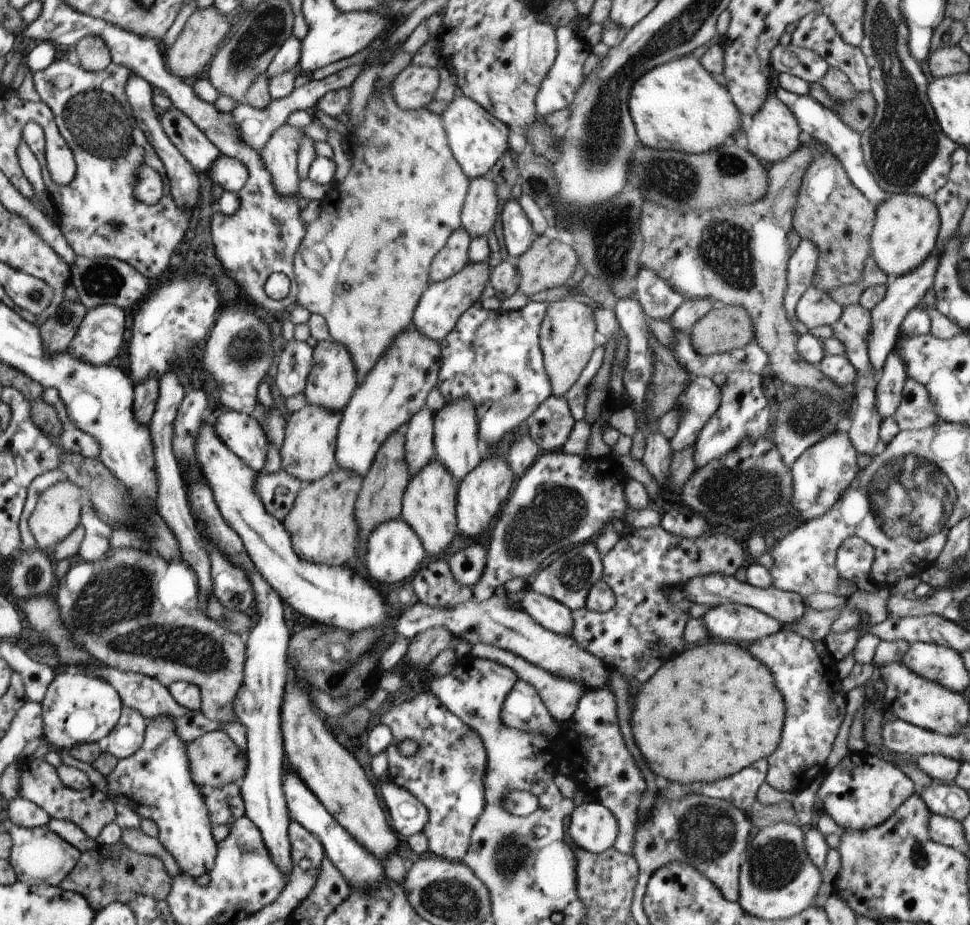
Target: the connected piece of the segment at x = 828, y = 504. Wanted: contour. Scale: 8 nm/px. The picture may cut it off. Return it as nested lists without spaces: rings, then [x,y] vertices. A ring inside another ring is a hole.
[[[837,432],[833,436],[827,436],[825,440],[811,446],[807,452],[803,452],[791,466],[791,506],[797,510],[799,518],[803,522],[817,520],[837,504],[845,488],[853,484],[853,478],[859,474],[857,462],[855,462],[855,448],[851,446],[847,432]]]

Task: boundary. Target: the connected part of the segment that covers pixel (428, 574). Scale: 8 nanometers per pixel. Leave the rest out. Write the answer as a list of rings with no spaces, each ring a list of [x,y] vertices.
[[[433,558],[427,566],[411,578],[415,596],[419,604],[431,608],[453,608],[459,604],[467,604],[473,598],[471,588],[461,586],[447,564],[445,558]]]

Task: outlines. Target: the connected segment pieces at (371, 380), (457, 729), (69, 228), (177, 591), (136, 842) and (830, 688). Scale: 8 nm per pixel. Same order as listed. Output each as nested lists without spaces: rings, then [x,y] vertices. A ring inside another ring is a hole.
[[[407,326],[407,330],[401,332],[397,340],[393,340],[393,346],[385,352],[385,356],[381,356],[381,360],[377,360],[367,378],[355,388],[347,406],[341,410],[335,442],[337,468],[353,472],[359,478],[369,472],[377,450],[383,446],[389,434],[403,430],[411,416],[415,416],[425,406],[425,396],[437,382],[439,360],[439,342],[421,336],[421,332],[413,330],[411,326]]]
[[[421,692],[407,702],[391,706],[381,718],[381,726],[387,726],[395,742],[415,740],[419,752],[413,758],[399,756],[395,744],[387,746],[387,776],[391,784],[397,784],[411,792],[419,804],[427,808],[427,824],[423,834],[429,842],[429,852],[435,858],[449,862],[463,862],[463,856],[471,842],[471,830],[477,824],[485,808],[485,770],[487,754],[477,732],[471,732],[457,716],[453,716],[439,698],[431,692]]]
[[[63,58],[63,60],[53,60],[45,70],[33,74],[33,86],[55,116],[57,128],[69,150],[73,152],[75,158],[75,176],[67,186],[55,186],[49,180],[49,170],[47,170],[47,160],[45,160],[45,134],[39,124],[27,122],[21,130],[21,140],[27,144],[31,154],[35,154],[35,160],[41,166],[41,178],[47,188],[47,198],[53,204],[55,210],[55,224],[61,228],[63,238],[67,240],[69,248],[75,252],[75,256],[85,256],[85,258],[115,258],[121,262],[127,262],[133,266],[137,272],[141,272],[151,284],[155,284],[163,274],[169,270],[169,266],[175,260],[177,250],[183,246],[183,242],[191,236],[191,212],[179,208],[177,202],[171,196],[171,184],[169,178],[163,176],[163,198],[155,206],[147,206],[133,196],[133,182],[135,182],[135,170],[139,166],[149,166],[153,170],[163,170],[165,166],[159,160],[155,148],[151,142],[145,138],[143,130],[137,124],[137,118],[133,116],[131,102],[125,102],[125,84],[131,76],[131,70],[127,66],[117,66],[109,64],[103,72],[85,72],[73,58]]]
[[[121,548],[121,550],[107,550],[97,562],[83,562],[79,560],[67,576],[61,578],[61,588],[57,588],[57,596],[55,596],[55,602],[57,602],[57,610],[59,610],[59,620],[63,624],[63,628],[67,630],[69,638],[87,652],[89,660],[95,660],[97,664],[105,666],[105,668],[117,668],[121,672],[133,672],[133,674],[145,674],[145,676],[151,676],[155,680],[159,680],[165,688],[169,688],[173,682],[189,682],[189,684],[195,684],[199,690],[201,690],[201,712],[209,718],[209,720],[215,720],[217,724],[225,724],[225,722],[231,722],[235,720],[235,714],[233,714],[233,700],[235,700],[235,694],[237,690],[241,688],[243,684],[243,668],[245,668],[245,638],[225,630],[217,620],[211,620],[201,608],[199,608],[199,590],[195,590],[197,586],[197,576],[193,574],[191,566],[187,566],[187,562],[179,560],[179,562],[167,562],[163,560],[159,554],[143,554],[139,550],[129,550],[129,548]]]
[[[137,828],[137,830],[121,830],[121,844],[123,844],[127,850],[135,852],[135,854],[143,854],[143,856],[153,856],[153,858],[157,858],[157,860],[163,864],[165,872],[167,872],[171,878],[175,878],[175,876],[179,874],[179,866],[177,866],[177,862],[173,860],[173,856],[163,848],[163,844],[161,844],[157,838],[145,836],[145,834],[141,832],[141,828]]]
[[[783,628],[771,636],[751,642],[745,650],[769,670],[771,680],[785,704],[781,738],[777,748],[767,758],[769,768],[765,782],[779,792],[803,792],[827,774],[825,760],[845,716],[847,700],[839,688],[841,680],[837,678],[837,666],[825,644],[815,644]]]

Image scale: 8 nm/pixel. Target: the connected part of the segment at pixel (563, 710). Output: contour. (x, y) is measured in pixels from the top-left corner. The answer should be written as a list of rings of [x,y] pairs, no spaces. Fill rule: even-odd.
[[[475,644],[473,650],[471,650],[471,656],[473,656],[473,658],[481,658],[481,660],[493,660],[493,662],[497,662],[497,664],[501,664],[501,666],[507,666],[507,668],[511,668],[511,670],[517,674],[519,680],[525,680],[525,682],[533,684],[533,688],[535,688],[537,694],[541,696],[541,700],[543,700],[547,712],[549,712],[549,714],[553,716],[553,720],[555,720],[557,724],[561,724],[561,726],[565,726],[565,724],[571,720],[571,716],[573,716],[573,712],[575,712],[575,708],[577,708],[579,698],[587,692],[587,688],[585,688],[583,684],[557,678],[557,676],[553,676],[551,672],[547,672],[547,670],[543,670],[543,668],[539,668],[539,666],[527,662],[525,658],[521,658],[521,656],[517,656],[517,654],[513,654],[513,652],[501,650],[501,648],[497,648],[497,646]]]

